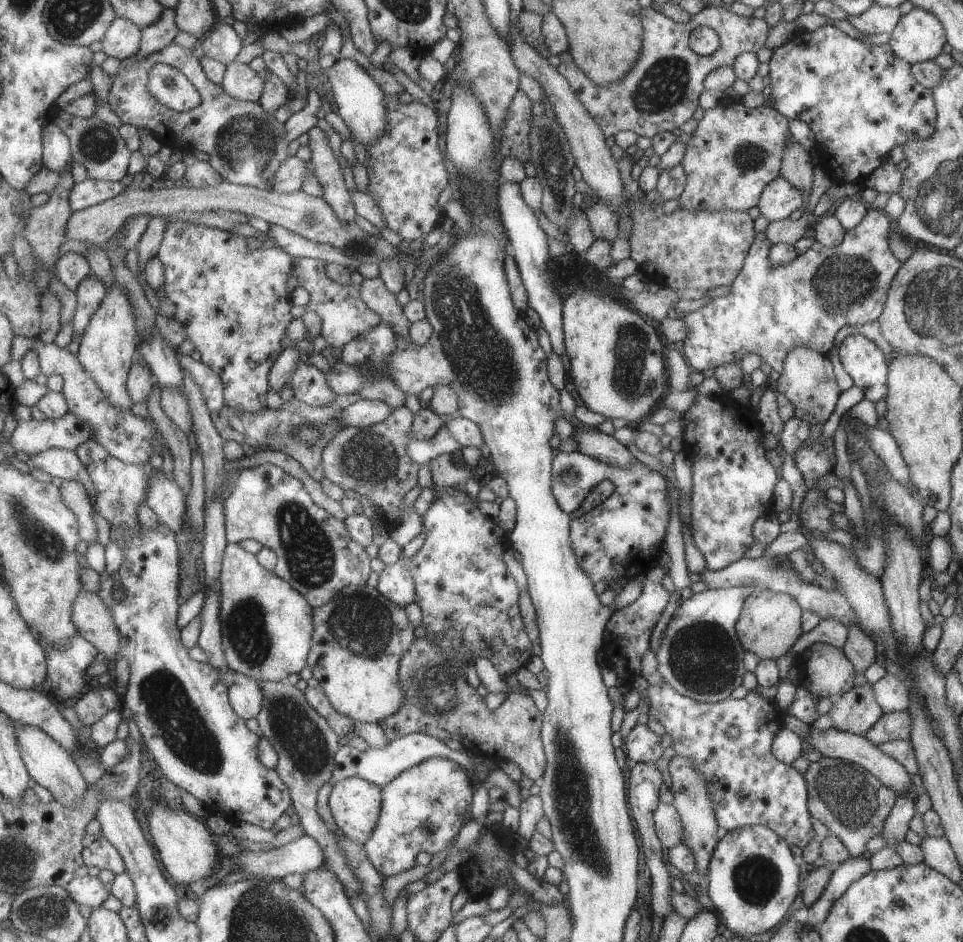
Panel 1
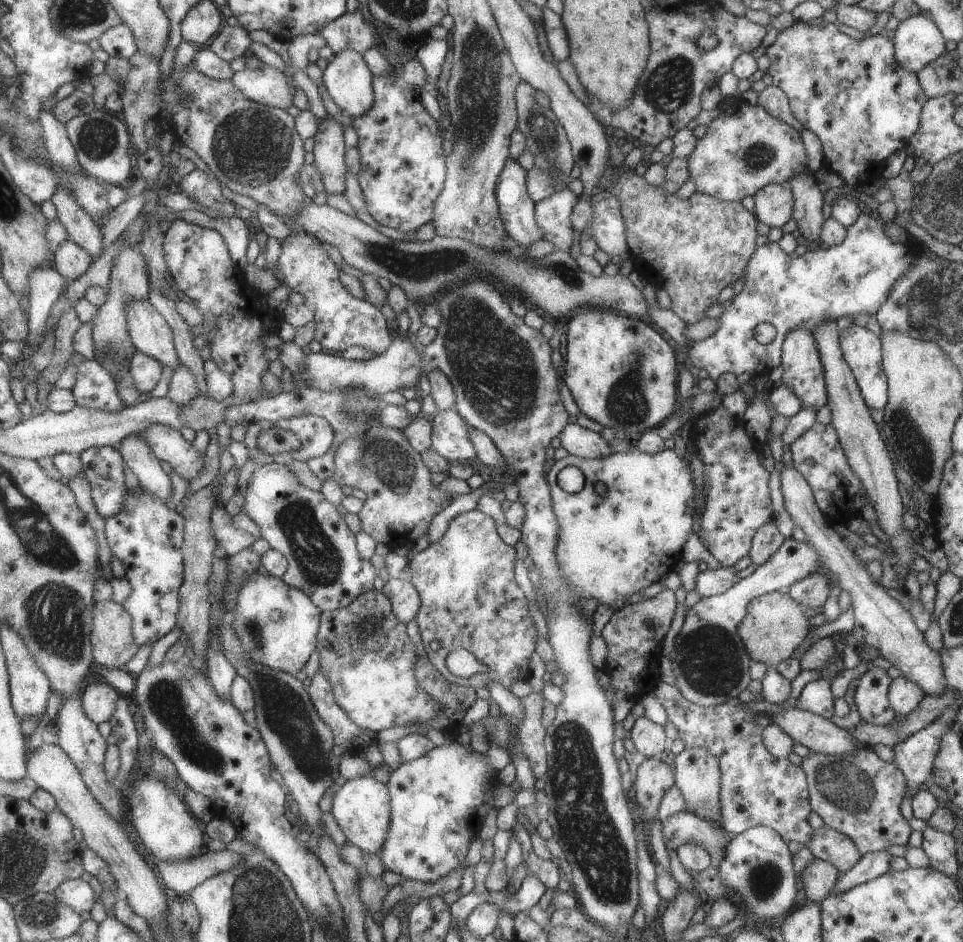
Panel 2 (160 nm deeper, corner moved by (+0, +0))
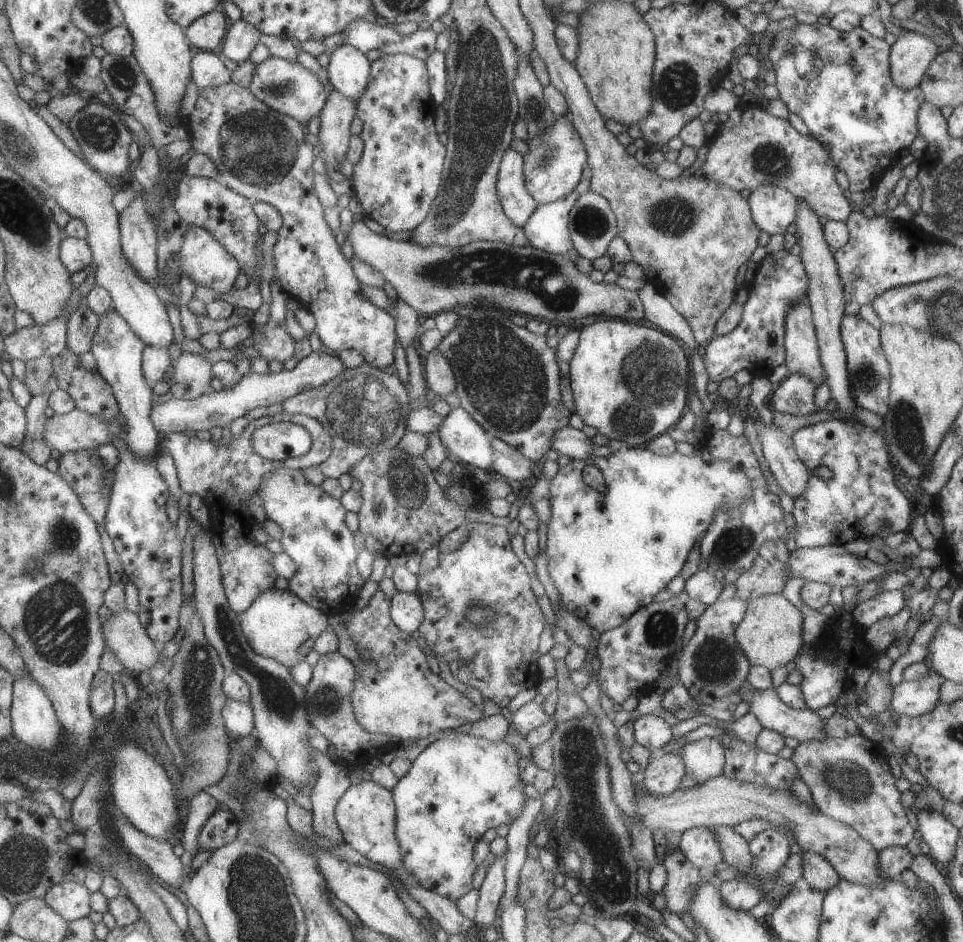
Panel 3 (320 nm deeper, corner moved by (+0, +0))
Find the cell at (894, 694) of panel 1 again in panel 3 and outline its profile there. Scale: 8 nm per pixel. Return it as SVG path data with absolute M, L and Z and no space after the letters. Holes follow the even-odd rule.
M925 657L922 662L928 669L927 676L920 680L901 681L892 688L891 712L907 717L921 716L931 712L939 700L940 679Z

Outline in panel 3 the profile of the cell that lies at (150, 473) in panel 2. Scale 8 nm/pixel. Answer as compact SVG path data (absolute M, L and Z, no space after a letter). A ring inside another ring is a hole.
M113 310L100 320L100 327L92 345L91 351L98 360L97 369L114 388L120 402L132 453L140 457L156 456L160 451L160 431L152 419L155 405L153 386L145 378L144 373L144 350L148 344L134 332L133 327L120 312Z

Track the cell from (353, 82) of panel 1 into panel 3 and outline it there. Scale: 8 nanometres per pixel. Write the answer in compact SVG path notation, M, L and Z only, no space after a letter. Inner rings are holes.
M345 43L335 48L328 57L326 77L329 84L356 102L367 88L371 63L360 50Z

